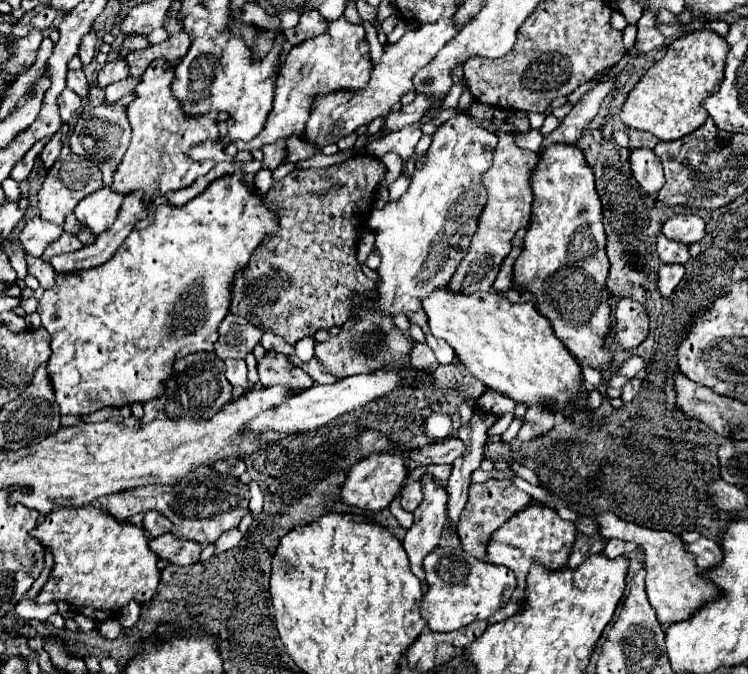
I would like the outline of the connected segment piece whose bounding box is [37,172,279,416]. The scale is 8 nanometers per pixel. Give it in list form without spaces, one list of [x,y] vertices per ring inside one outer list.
[[[237,172],[233,176],[225,176],[215,180],[203,194],[199,194],[197,198],[193,198],[191,202],[187,202],[185,206],[179,208],[171,208],[167,204],[157,206],[155,210],[155,222],[149,224],[143,230],[133,230],[127,240],[119,246],[119,250],[113,254],[113,258],[97,268],[89,268],[89,270],[77,270],[77,272],[63,272],[55,276],[55,286],[51,290],[45,290],[45,294],[39,300],[37,312],[41,314],[41,324],[43,328],[49,332],[51,336],[51,358],[47,360],[47,376],[51,380],[51,388],[55,392],[55,402],[61,408],[61,414],[71,414],[71,416],[85,416],[91,412],[97,412],[105,406],[113,406],[113,408],[121,408],[121,406],[131,406],[131,404],[145,404],[153,398],[159,398],[163,394],[163,382],[167,378],[171,378],[171,370],[173,370],[173,362],[177,358],[183,358],[187,354],[193,352],[213,352],[213,344],[219,338],[219,322],[229,314],[229,300],[231,300],[231,282],[235,272],[239,272],[247,262],[249,256],[253,254],[255,248],[261,246],[263,238],[269,232],[275,232],[277,226],[277,216],[271,214],[265,206],[263,200],[259,196],[253,194],[253,186],[251,184],[243,184],[241,178],[245,174]]]

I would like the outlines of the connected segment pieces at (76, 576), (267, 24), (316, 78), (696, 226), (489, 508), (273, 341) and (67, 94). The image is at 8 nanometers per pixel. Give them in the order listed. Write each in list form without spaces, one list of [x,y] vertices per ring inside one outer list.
[[[83,506],[77,510],[53,510],[35,526],[35,530],[31,530],[31,536],[53,554],[51,574],[35,596],[35,604],[67,602],[75,612],[95,622],[103,622],[113,618],[131,600],[137,604],[147,602],[159,586],[159,558],[149,550],[145,530],[119,522],[99,508]]]
[[[247,4],[243,8],[243,14],[239,18],[243,24],[255,24],[259,28],[271,28],[275,32],[279,32],[279,18],[275,16],[267,16],[265,10],[259,6],[259,4]]]
[[[341,16],[337,20],[329,20],[327,30],[323,34],[293,46],[279,68],[273,110],[267,118],[267,124],[259,136],[255,136],[249,142],[243,142],[243,150],[263,148],[265,144],[275,142],[277,138],[283,140],[287,140],[289,136],[301,138],[315,96],[329,94],[335,90],[345,90],[345,88],[359,90],[367,86],[369,74],[373,70],[373,60],[369,54],[359,52],[359,42],[363,38],[365,38],[363,24],[353,24],[345,16]]]
[[[675,214],[663,222],[661,234],[683,244],[701,242],[705,236],[705,222],[697,214]]]
[[[487,480],[483,484],[471,484],[469,500],[467,500],[467,504],[459,516],[459,524],[457,524],[457,534],[459,534],[459,540],[461,540],[461,546],[465,548],[465,552],[479,560],[487,560],[485,548],[487,548],[491,534],[497,528],[501,528],[515,512],[523,510],[527,504],[531,504],[531,496],[521,492],[511,480]]]
[[[265,332],[263,334],[263,340],[261,340],[261,346],[267,350],[267,352],[279,352],[283,356],[293,356],[295,354],[295,348],[291,344],[287,344],[281,336],[273,334],[273,332]]]
[[[65,88],[65,92],[59,96],[59,110],[61,110],[63,122],[69,122],[71,116],[73,116],[73,112],[75,112],[79,106],[81,106],[81,98],[79,98],[73,90]]]

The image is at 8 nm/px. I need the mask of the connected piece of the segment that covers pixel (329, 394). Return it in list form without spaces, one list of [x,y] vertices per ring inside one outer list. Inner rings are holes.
[[[375,372],[375,374],[359,374],[359,376],[349,376],[339,380],[333,386],[313,386],[309,390],[303,392],[295,392],[287,402],[283,402],[283,406],[277,406],[275,410],[267,410],[263,414],[259,414],[259,418],[253,418],[251,422],[247,422],[247,426],[243,426],[243,430],[251,432],[251,434],[263,434],[267,430],[275,430],[277,434],[305,434],[311,432],[327,422],[331,422],[333,418],[347,414],[351,410],[357,410],[361,406],[365,406],[371,400],[381,398],[383,394],[399,388],[401,378],[393,372]]]

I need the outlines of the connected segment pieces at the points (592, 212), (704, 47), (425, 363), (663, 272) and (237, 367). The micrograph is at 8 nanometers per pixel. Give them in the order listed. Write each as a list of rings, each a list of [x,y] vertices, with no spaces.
[[[547,146],[539,154],[539,162],[531,172],[531,226],[525,234],[525,246],[515,260],[515,282],[537,298],[539,312],[551,322],[555,336],[581,362],[595,370],[605,370],[611,362],[611,352],[603,348],[611,328],[609,292],[605,286],[609,260],[605,254],[605,230],[601,222],[601,200],[595,190],[593,170],[587,166],[583,152],[577,146]]]
[[[707,28],[673,40],[665,56],[655,62],[629,92],[621,108],[623,124],[651,132],[659,140],[679,140],[703,126],[709,114],[701,102],[711,96],[713,90],[719,90],[727,52],[727,42]]]
[[[415,344],[415,350],[411,354],[411,366],[417,370],[425,370],[425,368],[439,366],[439,362],[427,344]]]
[[[663,264],[659,268],[659,280],[657,280],[657,290],[663,298],[671,296],[671,292],[675,290],[675,286],[679,284],[679,280],[683,278],[685,268],[683,266],[675,266],[675,264]]]
[[[227,360],[225,366],[227,366],[225,378],[231,382],[231,386],[241,386],[243,390],[247,390],[249,382],[247,382],[247,366],[245,366],[245,362],[243,360]]]

